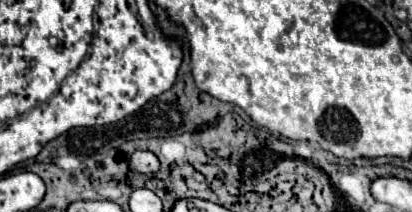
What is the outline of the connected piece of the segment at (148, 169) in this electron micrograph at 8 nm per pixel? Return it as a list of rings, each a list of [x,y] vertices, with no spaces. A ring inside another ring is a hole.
[[[135,152],[131,156],[131,168],[141,174],[153,174],[159,170],[159,160],[151,152]]]

